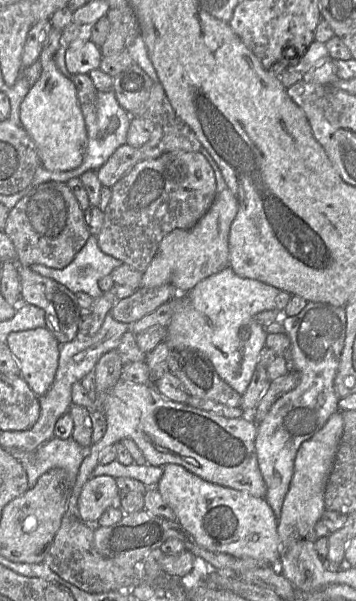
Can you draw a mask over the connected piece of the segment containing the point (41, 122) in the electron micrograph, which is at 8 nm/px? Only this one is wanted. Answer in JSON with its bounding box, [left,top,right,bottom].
[20,28,88,171]

